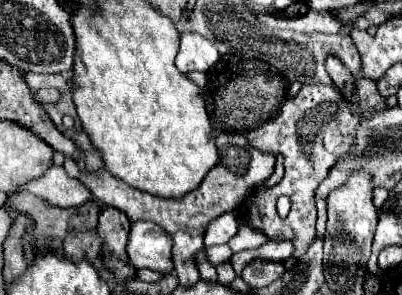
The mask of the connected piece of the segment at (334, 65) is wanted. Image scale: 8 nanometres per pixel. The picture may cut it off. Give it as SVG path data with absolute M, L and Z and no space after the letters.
M328 58L326 60L326 70L332 78L332 84L340 90L340 94L350 100L352 98L352 92L354 92L354 76L352 72L338 60L338 58Z

